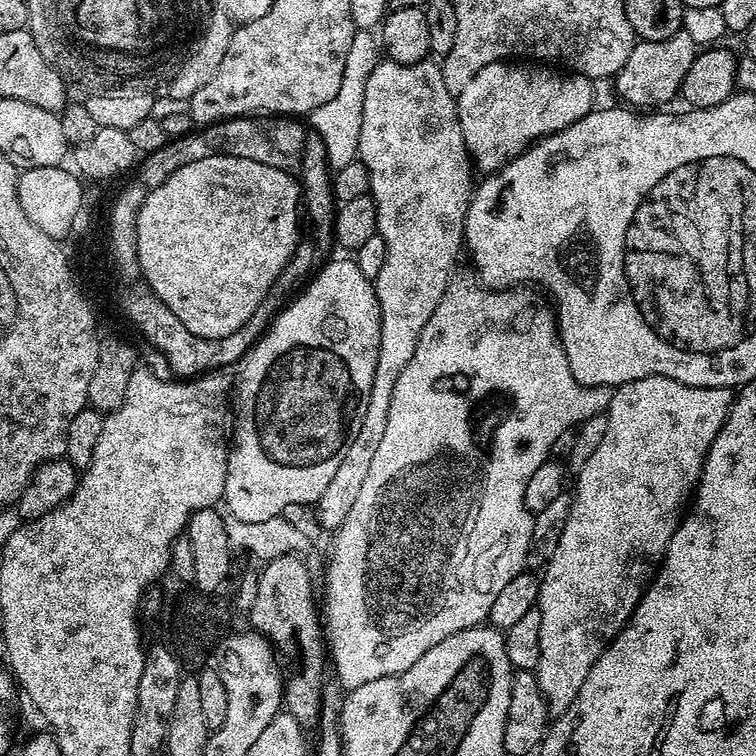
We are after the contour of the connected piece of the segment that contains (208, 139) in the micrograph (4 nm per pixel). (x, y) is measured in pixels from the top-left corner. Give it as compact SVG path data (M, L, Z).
M267 115L231 116L229 120L219 120L217 124L205 124L188 132L185 136L173 135L162 150L147 153L139 161L138 179L150 189L162 186L174 170L182 170L182 166L190 166L190 162L198 162L198 158L207 156L237 156L250 158L254 162L262 162L266 166L274 166L292 170L300 163L304 152L306 128L292 118L269 118Z

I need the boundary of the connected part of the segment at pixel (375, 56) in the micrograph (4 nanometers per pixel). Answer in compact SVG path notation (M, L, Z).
M357 30L346 54L346 70L342 70L342 86L338 86L338 94L310 113L311 131L317 132L322 142L326 142L328 167L333 170L350 166L350 162L360 155L358 138L362 134L362 98L366 98L366 78L370 78L374 66L381 59L382 48L377 37L371 31Z

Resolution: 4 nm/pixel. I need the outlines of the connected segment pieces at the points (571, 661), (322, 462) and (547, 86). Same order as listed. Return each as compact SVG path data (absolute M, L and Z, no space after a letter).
M651 376L650 378L638 378L634 382L626 382L619 385L612 393L612 401L606 413L606 434L603 435L602 442L598 445L598 450L594 452L586 464L575 473L576 492L571 493L572 505L570 514L566 518L565 529L562 530L561 538L558 539L558 546L555 547L553 556L550 557L542 568L540 576L540 598L538 607L542 614L542 634L538 634L540 643L540 657L535 674L538 678L538 686L542 694L548 699L548 715L555 718L566 714L570 710L570 702L578 698L578 690L582 690L582 682L586 682L586 674L598 662L598 658L603 654L608 645L615 640L616 635L627 624L632 617L632 612L638 606L638 602L644 596L644 589L652 583L656 569L659 568L666 550L670 546L670 538L674 538L676 527L680 525L682 519L682 509L689 503L694 489L700 483L700 475L706 462L706 454L728 417L728 411L732 409L734 392L731 388L703 388L702 386L686 386L682 382L674 382L674 378L665 376Z
M352 258L332 260L318 272L303 285L295 299L281 308L272 327L238 361L240 377L234 380L234 431L230 436L222 499L230 506L230 513L242 522L274 518L287 513L291 504L315 505L330 478L334 478L342 458L346 458L346 450L350 450L366 415L366 402L370 402L380 346L376 285L358 270Z
M499 60L490 66L482 66L474 78L456 96L458 122L462 126L462 138L468 147L468 155L481 173L491 174L505 168L511 160L521 156L537 140L552 136L578 122L586 113L593 111L592 81L586 76L569 74L552 66L533 66L528 62Z

